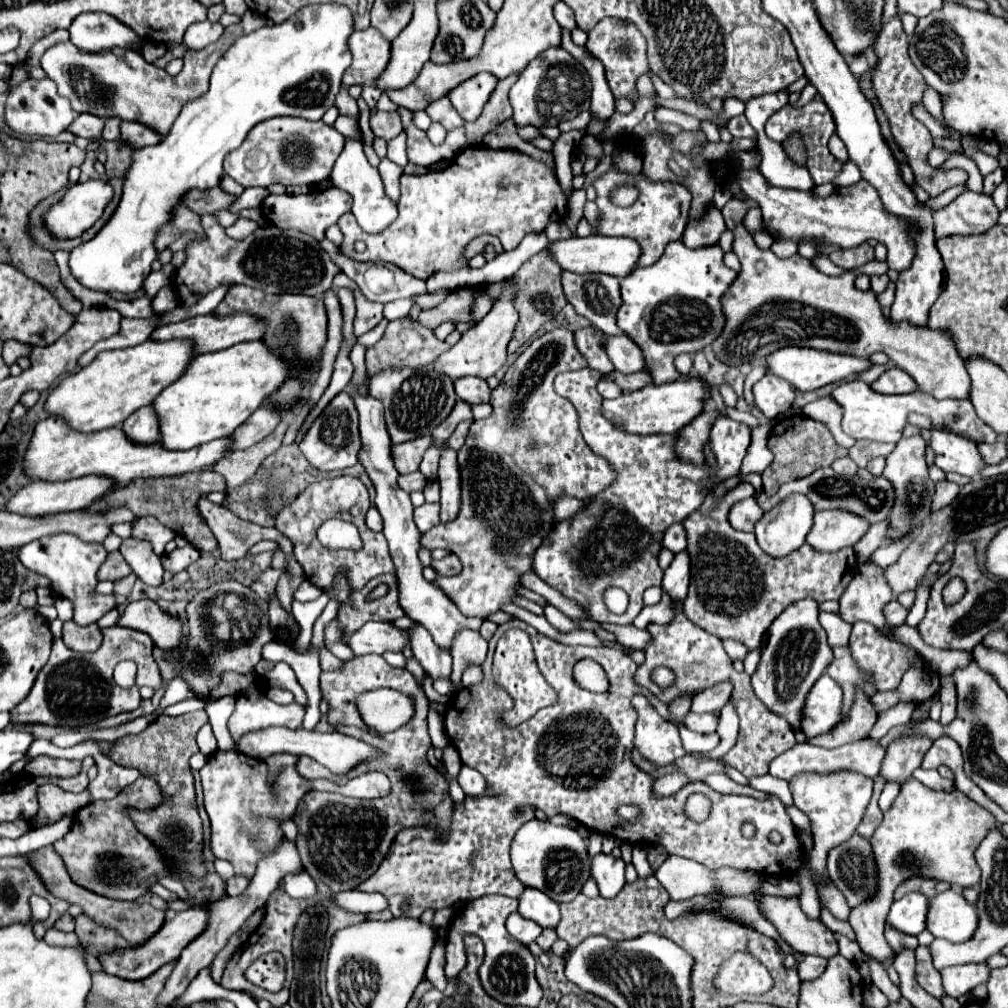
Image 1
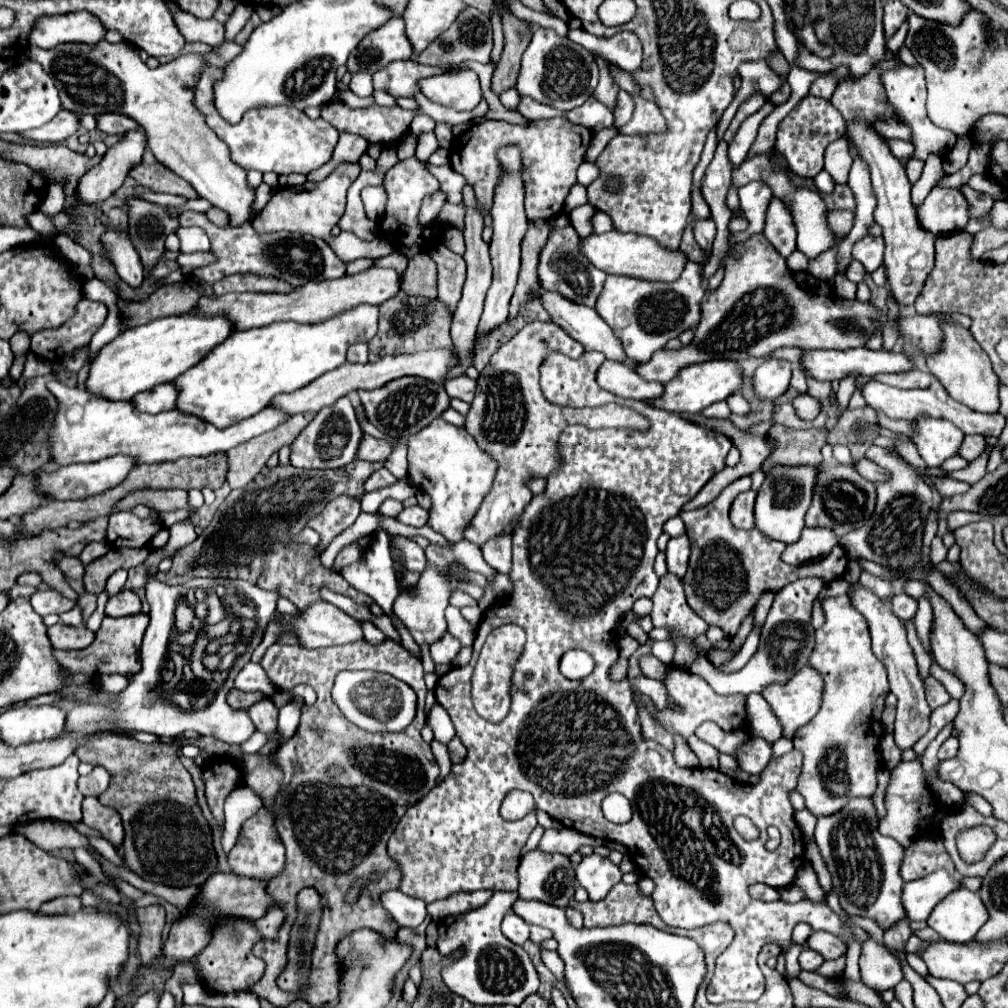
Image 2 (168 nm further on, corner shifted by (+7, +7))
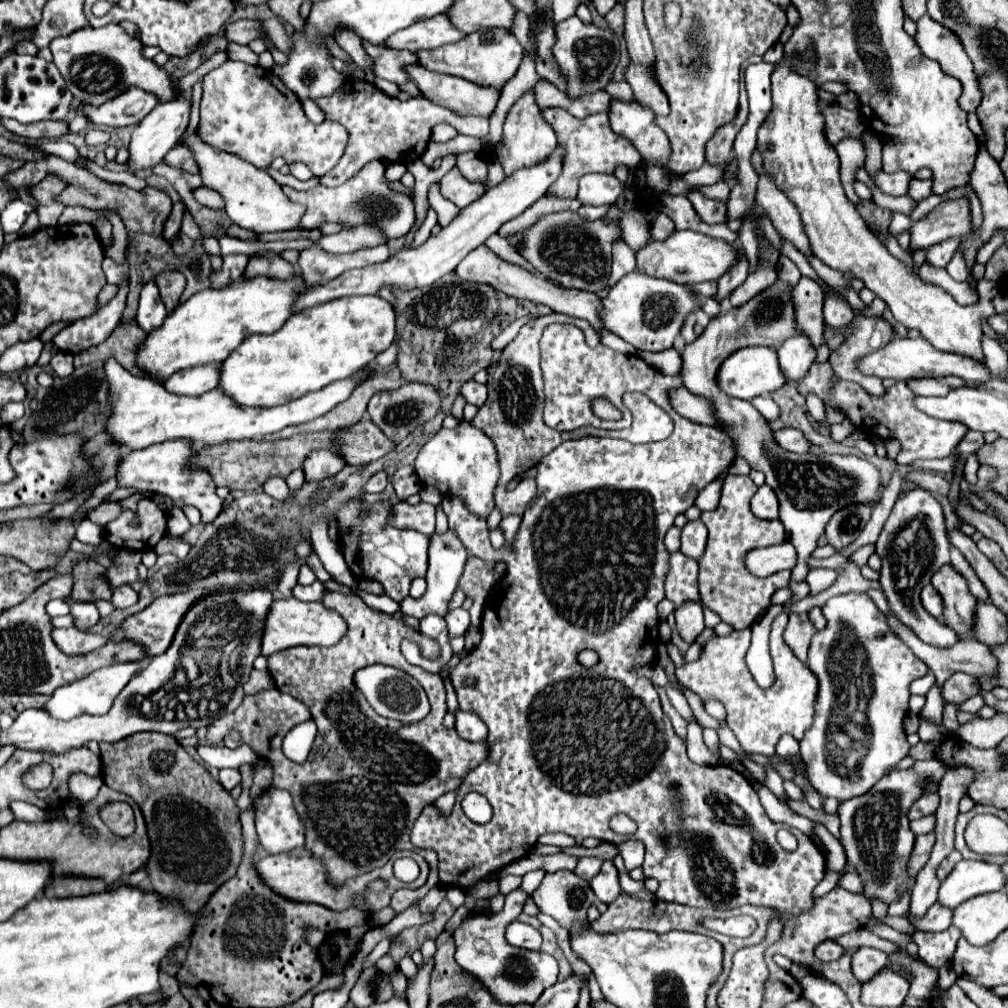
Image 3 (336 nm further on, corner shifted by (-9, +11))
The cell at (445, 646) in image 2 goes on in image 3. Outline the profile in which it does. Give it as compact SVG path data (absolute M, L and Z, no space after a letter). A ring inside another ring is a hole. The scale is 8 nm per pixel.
M470 556L468 564L464 568L464 576L460 580L460 590L464 590L464 594L474 600L474 604L470 608L470 616L472 616L470 626L472 628L480 626L484 602L486 602L492 586L494 586L492 566L488 566L484 560L480 560L476 556Z

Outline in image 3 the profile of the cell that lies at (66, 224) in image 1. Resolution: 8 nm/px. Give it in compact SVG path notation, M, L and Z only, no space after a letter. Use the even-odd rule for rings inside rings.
M172 100L172 104L158 104L132 132L132 140L128 146L130 158L126 162L130 172L138 174L142 170L154 168L166 156L166 152L174 144L178 144L178 140L188 128L188 120L190 120L190 100Z

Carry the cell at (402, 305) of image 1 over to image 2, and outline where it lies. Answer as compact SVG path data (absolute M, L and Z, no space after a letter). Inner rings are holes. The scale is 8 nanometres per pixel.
M358 304L318 324L274 322L262 328L238 330L174 380L180 388L176 408L216 424L218 428L226 428L258 414L274 396L304 388L322 374L342 366L348 346L362 340L362 336L364 342L370 342L376 330L378 306L368 304Z

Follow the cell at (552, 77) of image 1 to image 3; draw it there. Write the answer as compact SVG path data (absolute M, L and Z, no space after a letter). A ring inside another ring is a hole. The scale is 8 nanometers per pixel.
M572 16L554 24L554 30L556 30L556 42L552 46L552 58L554 58L556 70L566 82L566 94L570 98L580 98L580 96L604 90L618 66L620 38L608 28L602 30L602 28L596 28L594 24L584 24L578 16Z

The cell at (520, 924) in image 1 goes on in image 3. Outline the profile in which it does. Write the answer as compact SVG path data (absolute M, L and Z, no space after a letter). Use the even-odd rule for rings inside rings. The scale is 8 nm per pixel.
M512 922L508 926L508 932L506 932L508 940L512 946L518 946L518 948L528 948L528 950L540 950L540 944L542 944L542 934L540 930L532 928L530 924L526 922Z

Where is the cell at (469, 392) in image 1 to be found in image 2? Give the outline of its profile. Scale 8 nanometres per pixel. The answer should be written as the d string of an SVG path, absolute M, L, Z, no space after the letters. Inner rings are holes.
M460 376L460 378L452 378L446 382L446 392L450 398L458 398L464 402L472 402L474 398L474 390L476 390L476 382L470 380L468 376Z

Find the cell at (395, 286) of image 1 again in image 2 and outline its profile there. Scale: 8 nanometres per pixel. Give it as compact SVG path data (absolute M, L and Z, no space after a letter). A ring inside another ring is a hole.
M396 250L396 252L392 252L390 256L378 258L378 260L376 260L376 266L384 266L384 268L396 268L398 272L404 272L404 268L408 266L408 258Z

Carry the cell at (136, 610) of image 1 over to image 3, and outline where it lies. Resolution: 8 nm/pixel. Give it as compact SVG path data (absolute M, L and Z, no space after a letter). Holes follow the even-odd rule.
M118 586L118 588L114 588L110 602L114 604L114 608L134 606L138 602L138 592L134 592L130 586Z

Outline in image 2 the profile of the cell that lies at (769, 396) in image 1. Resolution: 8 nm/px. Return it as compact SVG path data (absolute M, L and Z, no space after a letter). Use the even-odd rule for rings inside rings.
M766 358L754 372L752 382L756 396L762 400L776 400L790 386L790 362L778 358Z

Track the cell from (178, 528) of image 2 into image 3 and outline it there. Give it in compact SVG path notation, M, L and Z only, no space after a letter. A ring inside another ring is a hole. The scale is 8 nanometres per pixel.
M182 440L160 442L160 444L152 444L144 450L122 454L120 462L116 466L118 486L170 496L174 506L178 506L178 508L184 504L198 506L198 510L202 512L202 524L210 524L220 514L222 500L216 496L216 492L214 492L216 486L212 484L212 478L206 472L202 472L202 470L190 472L186 468L190 456L192 456L192 444L182 444Z

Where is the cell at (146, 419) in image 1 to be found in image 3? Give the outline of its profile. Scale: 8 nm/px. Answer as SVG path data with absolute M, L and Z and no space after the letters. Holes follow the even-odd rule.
M218 366L190 368L184 372L176 372L164 382L164 388L178 396L202 396L204 392L218 386Z

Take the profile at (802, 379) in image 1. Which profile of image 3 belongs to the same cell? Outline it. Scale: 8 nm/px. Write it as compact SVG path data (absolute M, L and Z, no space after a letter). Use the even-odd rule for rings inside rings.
M894 338L890 340L884 348L866 354L858 360L856 368L866 374L866 376L876 376L876 378L894 378L894 380L906 380L906 378L938 378L938 376L960 376L968 382L976 382L982 384L984 380L988 380L990 370L986 368L986 364L980 364L972 358L966 356L958 356L958 354L948 354L948 352L940 352L936 348L932 348L932 344L928 344L924 338Z

